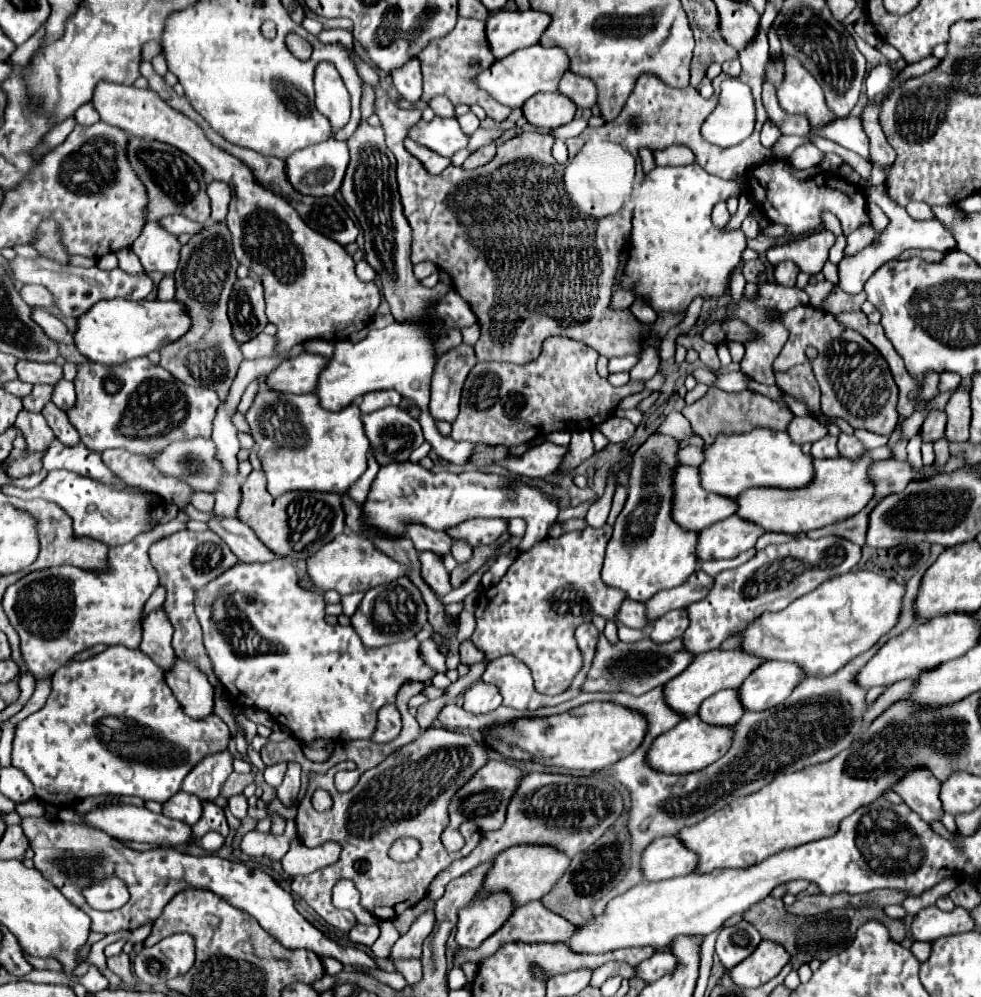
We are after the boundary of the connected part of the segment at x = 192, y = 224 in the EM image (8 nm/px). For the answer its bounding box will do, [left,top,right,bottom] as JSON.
[159,215,203,235]

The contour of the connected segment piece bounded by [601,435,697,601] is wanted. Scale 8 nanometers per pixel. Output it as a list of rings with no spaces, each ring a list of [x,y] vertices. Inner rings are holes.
[[[651,435],[635,453],[629,497],[619,513],[613,537],[607,543],[601,579],[633,601],[649,601],[657,591],[681,585],[697,567],[697,533],[685,531],[671,519],[671,471],[677,457],[677,439]]]

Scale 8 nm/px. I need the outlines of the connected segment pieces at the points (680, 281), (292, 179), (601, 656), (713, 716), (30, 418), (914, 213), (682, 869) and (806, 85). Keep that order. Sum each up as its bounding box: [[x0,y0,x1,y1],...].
[[623,163,747,311],[285,141,349,195],[581,625,695,695],[697,689,745,727],[14,409,55,453],[905,203,935,219],[641,837,697,881],[777,57,835,125]]

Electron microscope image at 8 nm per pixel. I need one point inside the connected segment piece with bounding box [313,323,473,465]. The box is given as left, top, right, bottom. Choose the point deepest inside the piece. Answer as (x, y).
(401, 356)

